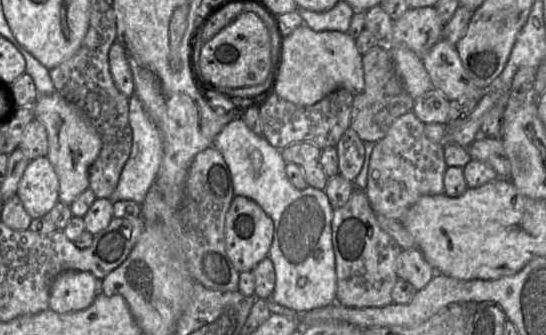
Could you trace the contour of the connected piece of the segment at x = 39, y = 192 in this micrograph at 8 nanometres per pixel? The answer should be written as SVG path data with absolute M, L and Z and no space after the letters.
M47 156L29 161L16 195L32 219L45 216L58 202L59 180Z

